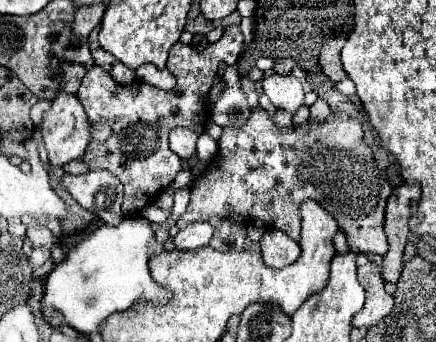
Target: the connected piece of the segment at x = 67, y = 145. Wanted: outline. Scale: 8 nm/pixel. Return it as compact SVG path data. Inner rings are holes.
M59 92L59 96L53 100L51 108L43 114L43 122L39 126L51 166L65 166L73 160L83 160L85 150L91 140L91 130L93 130L93 124L89 124L89 116L85 114L77 96Z

